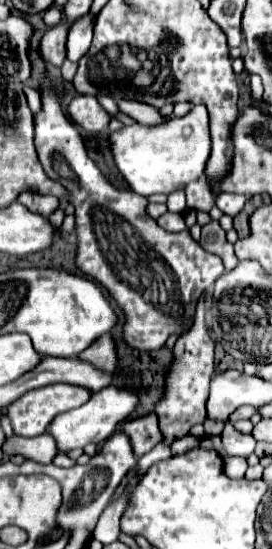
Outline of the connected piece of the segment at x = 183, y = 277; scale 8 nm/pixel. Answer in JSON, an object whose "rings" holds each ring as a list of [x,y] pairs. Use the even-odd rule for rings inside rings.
{"rings":[[[47,77],[41,85],[41,97],[43,97],[43,109],[35,115],[35,145],[45,173],[67,189],[67,199],[75,207],[75,231],[77,231],[75,265],[83,275],[97,281],[123,311],[125,325],[121,339],[127,343],[129,349],[137,349],[137,351],[161,349],[171,335],[181,337],[181,333],[185,333],[185,329],[193,325],[193,309],[199,297],[223,273],[221,259],[201,249],[201,245],[193,241],[189,231],[169,233],[161,229],[157,221],[151,219],[149,213],[145,213],[149,205],[145,197],[129,189],[113,187],[107,175],[101,173],[95,161],[87,155],[77,125],[73,125],[73,121],[63,113],[59,105],[59,97],[55,95],[51,81]]]}

